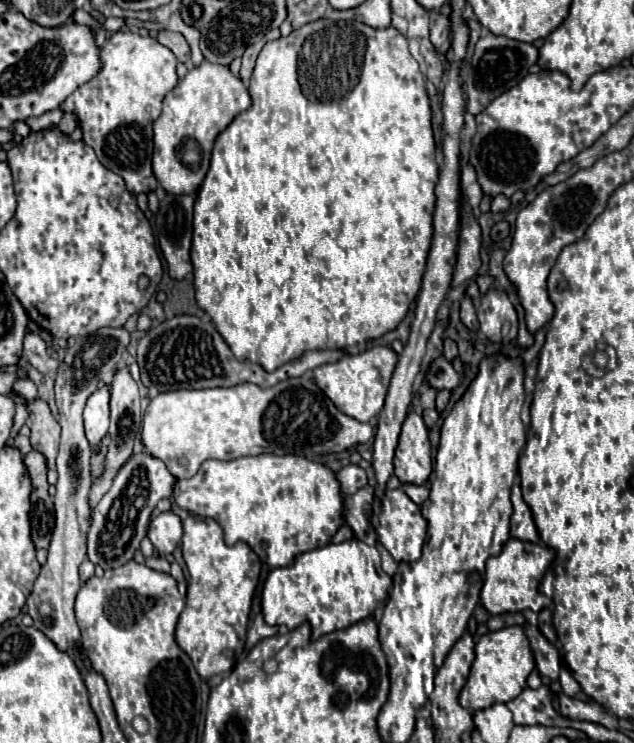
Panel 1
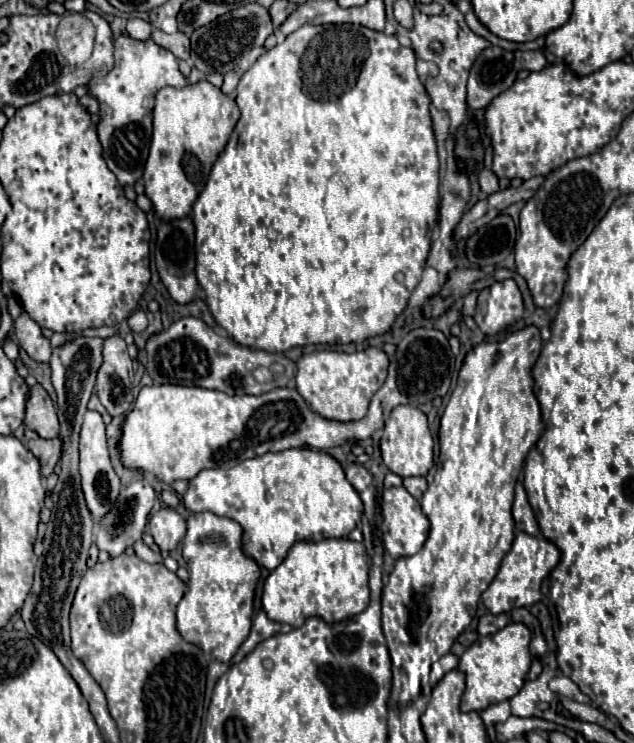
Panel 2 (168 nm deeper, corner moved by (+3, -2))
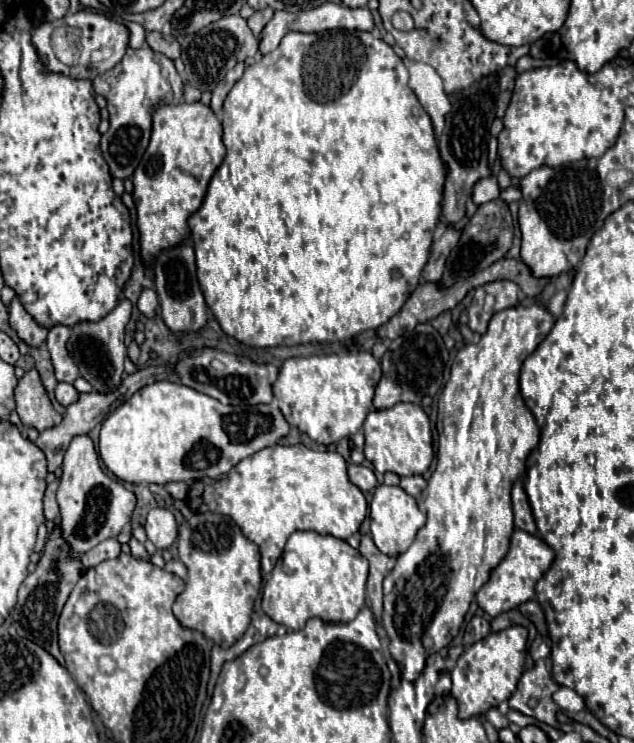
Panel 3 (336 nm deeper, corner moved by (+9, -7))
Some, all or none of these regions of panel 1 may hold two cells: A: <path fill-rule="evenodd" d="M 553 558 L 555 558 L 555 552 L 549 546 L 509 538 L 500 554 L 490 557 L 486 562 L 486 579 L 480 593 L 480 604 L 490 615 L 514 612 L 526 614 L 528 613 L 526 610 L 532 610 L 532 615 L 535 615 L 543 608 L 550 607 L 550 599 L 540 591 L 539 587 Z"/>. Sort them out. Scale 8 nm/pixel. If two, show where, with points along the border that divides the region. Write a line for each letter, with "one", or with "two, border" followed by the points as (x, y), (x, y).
A: one

